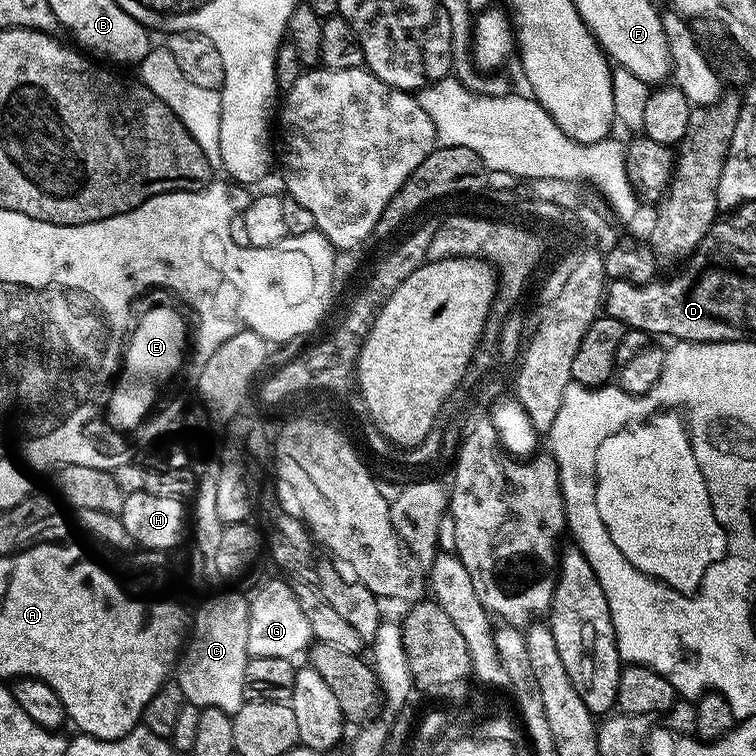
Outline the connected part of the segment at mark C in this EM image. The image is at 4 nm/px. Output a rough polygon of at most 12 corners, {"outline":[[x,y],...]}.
{"outline":[[216,592],[174,669],[194,707],[238,711],[249,601]]}

